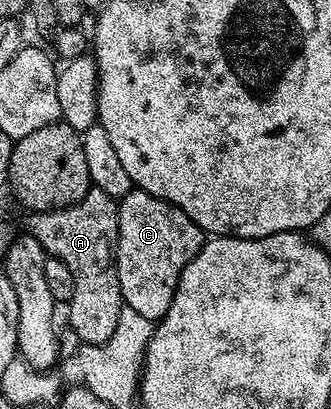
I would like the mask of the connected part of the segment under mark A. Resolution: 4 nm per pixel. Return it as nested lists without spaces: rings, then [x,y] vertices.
[[[89,188],[86,196],[78,200],[78,204],[70,204],[61,210],[41,210],[27,215],[27,233],[38,240],[38,244],[44,249],[49,258],[62,260],[70,272],[74,272],[74,296],[66,303],[68,310],[68,326],[77,335],[79,341],[86,345],[101,345],[114,333],[118,325],[118,316],[124,308],[122,288],[118,284],[116,275],[116,256],[114,243],[118,236],[118,216],[120,208],[117,199],[106,196],[106,192],[95,188]]]

